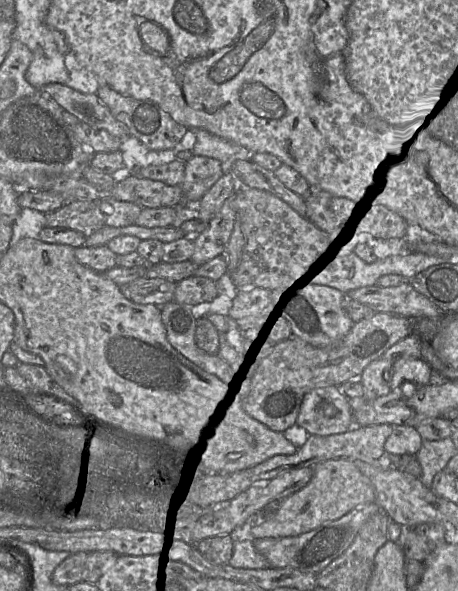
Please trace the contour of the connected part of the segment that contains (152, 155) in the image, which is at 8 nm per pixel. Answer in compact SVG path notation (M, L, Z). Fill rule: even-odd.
M133 136L122 139L120 151L122 154L122 166L111 174L116 181L122 181L134 172L149 165L166 163L176 153L172 150L157 151L145 146Z

